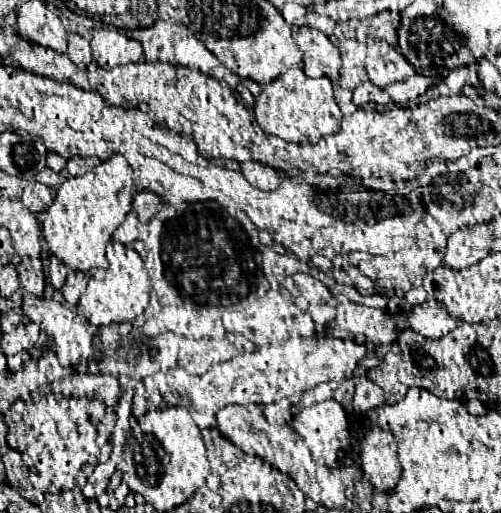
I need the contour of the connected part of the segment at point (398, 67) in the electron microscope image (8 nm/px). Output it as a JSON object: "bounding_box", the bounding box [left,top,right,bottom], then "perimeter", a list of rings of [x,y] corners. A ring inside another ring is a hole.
{"bounding_box":[367,40,415,88],"perimeter":[[[379,40],[369,48],[367,74],[373,84],[385,88],[393,82],[405,80],[415,74],[415,68],[401,56],[399,50],[391,48],[387,42]]]}

